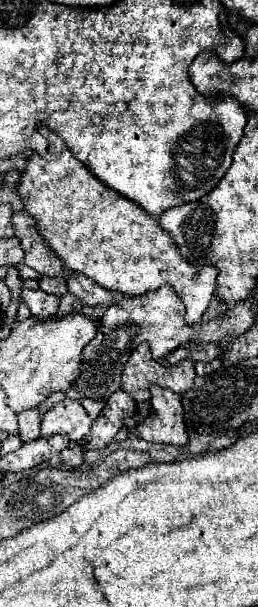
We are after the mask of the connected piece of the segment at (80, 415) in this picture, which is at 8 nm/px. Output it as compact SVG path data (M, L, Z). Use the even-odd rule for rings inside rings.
M66 398L42 416L40 436L50 438L54 434L66 434L72 442L80 442L90 432L90 426L92 420L82 408L82 404Z

